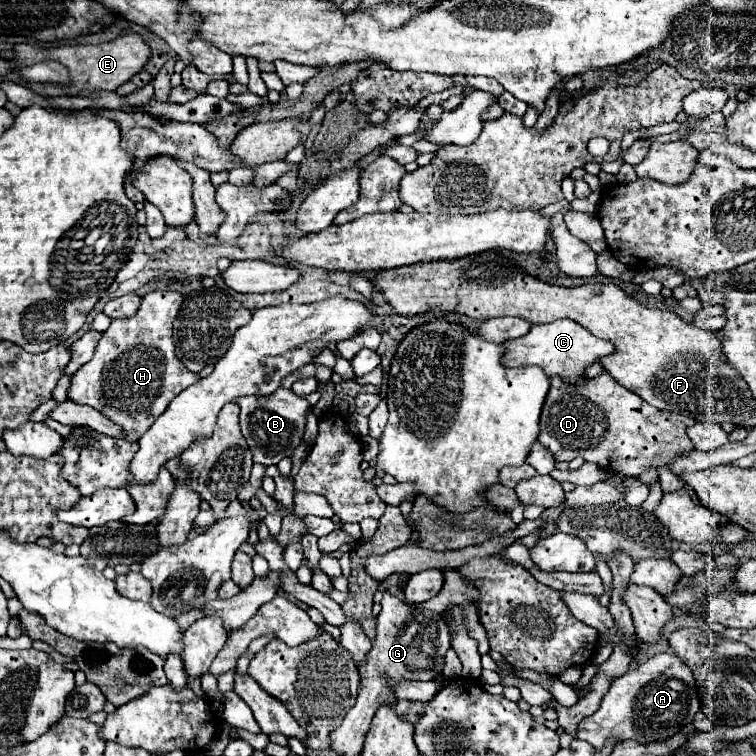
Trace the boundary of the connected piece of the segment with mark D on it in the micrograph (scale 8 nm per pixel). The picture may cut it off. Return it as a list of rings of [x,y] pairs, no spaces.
[[[603,372],[597,378],[583,378],[577,384],[551,378],[537,440],[555,456],[555,462],[571,462],[581,456],[585,462],[593,462],[607,472],[639,476],[649,466],[661,466],[671,462],[677,454],[693,450],[685,432],[693,424],[695,420],[683,414],[647,404],[635,392],[619,386],[611,374]]]

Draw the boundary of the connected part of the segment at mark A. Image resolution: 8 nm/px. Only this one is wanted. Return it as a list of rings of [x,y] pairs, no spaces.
[[[673,652],[655,654],[647,662],[639,664],[635,670],[629,670],[627,674],[613,680],[609,692],[601,700],[599,710],[595,714],[583,718],[583,722],[579,724],[577,738],[589,742],[597,750],[605,744],[605,740],[609,736],[617,736],[619,740],[633,738],[639,742],[655,742],[655,740],[669,738],[671,734],[677,734],[693,724],[693,716],[699,710],[699,696],[697,696],[695,688],[697,686],[695,686],[695,678],[691,674],[691,668],[687,664],[683,664],[683,660],[677,654],[673,654]]]

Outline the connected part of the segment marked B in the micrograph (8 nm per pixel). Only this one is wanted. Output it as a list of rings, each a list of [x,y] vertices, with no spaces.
[[[279,388],[271,396],[243,396],[235,402],[241,408],[241,414],[239,414],[241,434],[247,438],[247,444],[253,450],[253,460],[255,462],[259,462],[263,466],[277,464],[283,458],[291,456],[295,446],[301,444],[307,414],[311,410],[311,404],[305,398],[295,396],[287,388]]]

